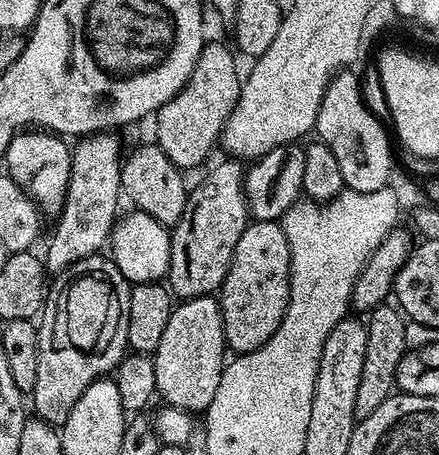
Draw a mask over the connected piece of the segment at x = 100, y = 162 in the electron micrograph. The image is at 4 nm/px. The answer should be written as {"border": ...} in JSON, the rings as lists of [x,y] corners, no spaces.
{"border":[[[115,132],[92,133],[77,140],[72,150],[72,170],[66,199],[59,217],[55,218],[52,238],[48,241],[46,269],[49,274],[59,275],[87,257],[95,257],[100,249],[109,244],[112,226],[118,220],[116,208],[122,202],[120,167],[122,152]]]}

